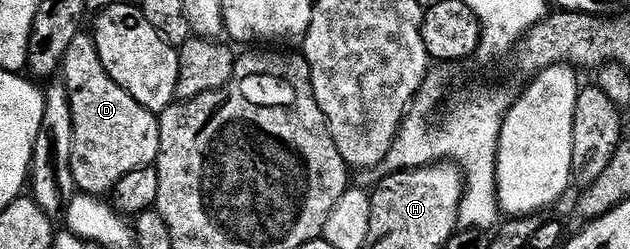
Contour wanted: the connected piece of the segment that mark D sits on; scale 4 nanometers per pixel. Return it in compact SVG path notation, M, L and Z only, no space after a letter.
M79 34L76 38L72 38L62 59L60 80L66 85L67 96L71 102L72 158L70 169L75 189L79 193L99 198L105 197L113 193L120 178L124 178L132 170L151 167L157 161L160 150L158 116L149 112L144 106L140 106L140 102L136 102L132 94L128 94L116 82L112 82L108 70L104 70L100 62L100 54L96 50L93 35Z

